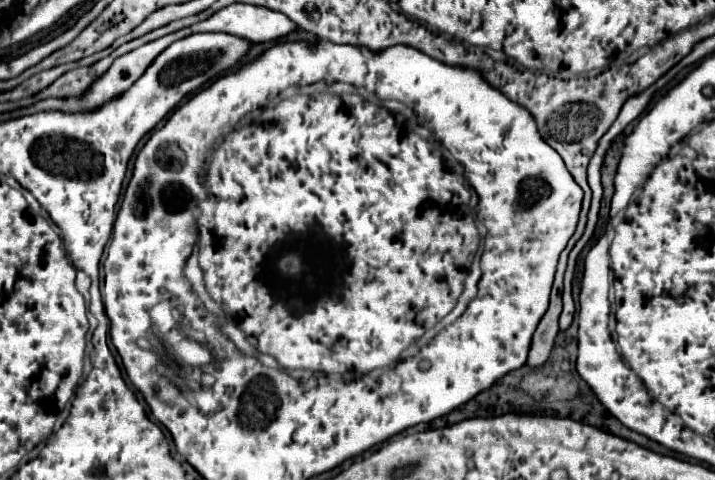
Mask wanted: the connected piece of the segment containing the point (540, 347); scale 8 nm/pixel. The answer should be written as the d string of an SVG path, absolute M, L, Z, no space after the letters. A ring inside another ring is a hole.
M558 265L558 273L556 273L556 281L552 287L552 295L550 295L550 309L546 311L546 315L542 317L542 321L538 323L538 329L532 337L532 345L530 345L530 355L528 355L528 365L542 365L546 361L546 357L550 357L554 339L558 335L558 317L562 311L562 277L564 277L566 265Z

